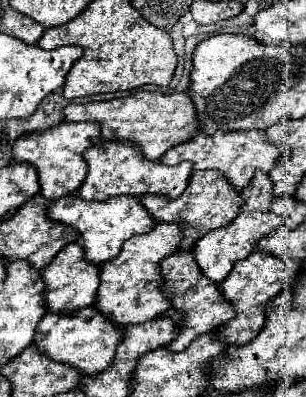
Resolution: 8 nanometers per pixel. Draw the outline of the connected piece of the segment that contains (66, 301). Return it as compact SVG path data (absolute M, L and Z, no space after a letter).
M68 244L66 248L62 248L56 258L50 262L50 266L46 266L42 270L42 282L46 286L46 308L50 312L74 312L74 310L80 310L80 308L86 308L86 306L92 306L94 304L94 296L98 292L98 272L100 272L100 266L94 266L94 264L88 264L84 260L84 252L82 252L82 246L80 244Z

